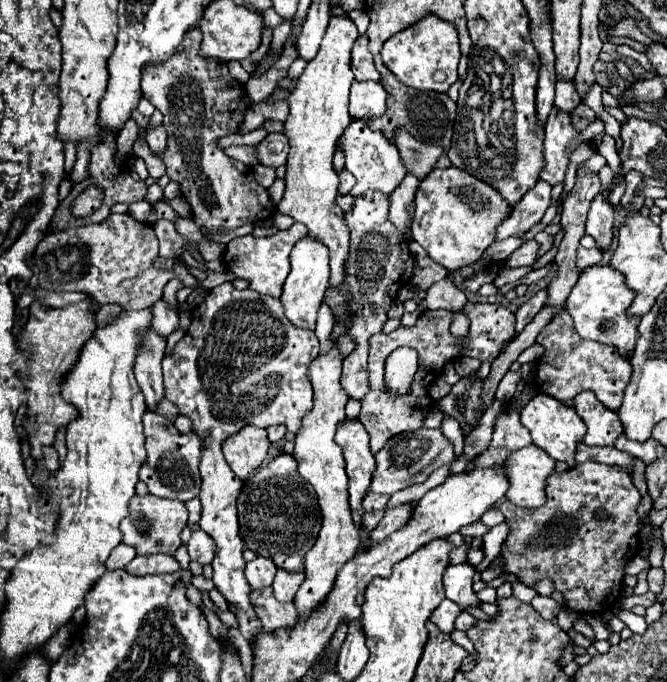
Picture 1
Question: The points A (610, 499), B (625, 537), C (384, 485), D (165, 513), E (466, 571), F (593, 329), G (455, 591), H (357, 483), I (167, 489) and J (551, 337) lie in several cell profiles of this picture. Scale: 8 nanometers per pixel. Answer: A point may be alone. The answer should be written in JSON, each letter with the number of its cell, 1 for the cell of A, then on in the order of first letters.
{"A":1,"B":1,"C":2,"D":3,"E":4,"F":5,"G":4,"H":6,"I":7,"J":8}

